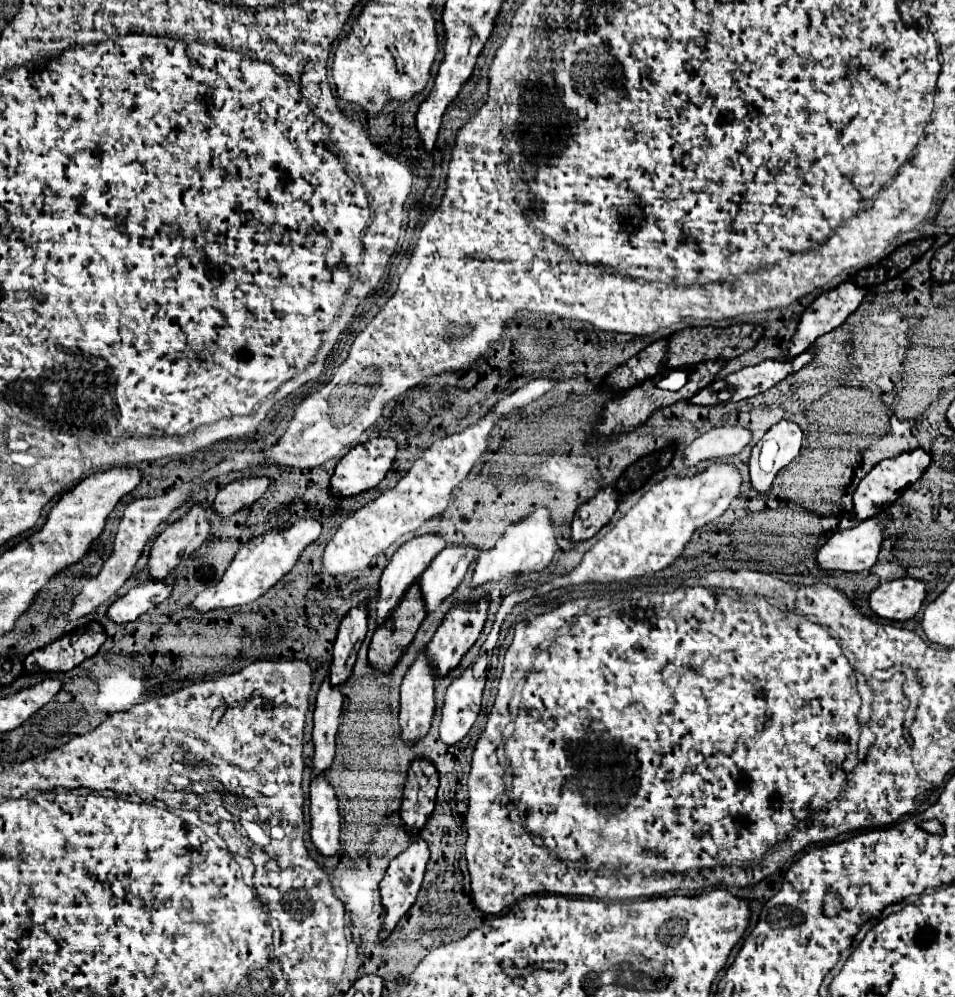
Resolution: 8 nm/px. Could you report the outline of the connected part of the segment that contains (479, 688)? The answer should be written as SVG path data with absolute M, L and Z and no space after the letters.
M470 668L462 672L462 676L450 684L444 696L440 740L448 746L456 746L458 742L462 742L480 712L487 672L479 678L474 676L475 679L472 673Z

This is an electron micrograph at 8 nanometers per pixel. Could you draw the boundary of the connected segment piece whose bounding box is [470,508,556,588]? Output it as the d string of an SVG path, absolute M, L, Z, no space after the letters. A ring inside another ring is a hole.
M538 508L532 512L532 516L524 518L518 524L508 526L506 534L498 540L498 544L492 550L486 550L480 554L474 576L472 576L472 588L478 588L486 582L498 582L498 580L510 580L512 574L528 574L528 572L542 572L556 552L556 536L554 526L548 518L548 510Z

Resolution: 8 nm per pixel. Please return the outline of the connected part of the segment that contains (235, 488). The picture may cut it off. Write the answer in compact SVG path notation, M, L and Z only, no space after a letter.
M248 478L242 482L232 482L220 488L210 508L220 518L228 518L234 512L254 504L266 492L266 488L268 488L268 478Z

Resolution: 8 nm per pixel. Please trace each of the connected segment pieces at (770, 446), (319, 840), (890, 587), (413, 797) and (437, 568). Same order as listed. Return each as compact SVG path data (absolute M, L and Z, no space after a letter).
M782 420L772 426L764 438L752 448L750 456L750 486L768 496L772 490L772 482L776 474L788 466L800 452L802 446L802 430L798 424Z
M326 776L314 778L310 786L310 840L322 856L340 850L338 798Z
M898 578L880 584L870 596L870 610L884 620L906 622L916 616L926 596L926 584L914 578Z
M414 760L408 770L408 780L404 786L404 800L400 808L400 818L408 834L418 834L434 810L438 790L438 772L428 760Z
M448 546L434 558L418 582L428 614L458 588L476 554L478 550L474 546Z

